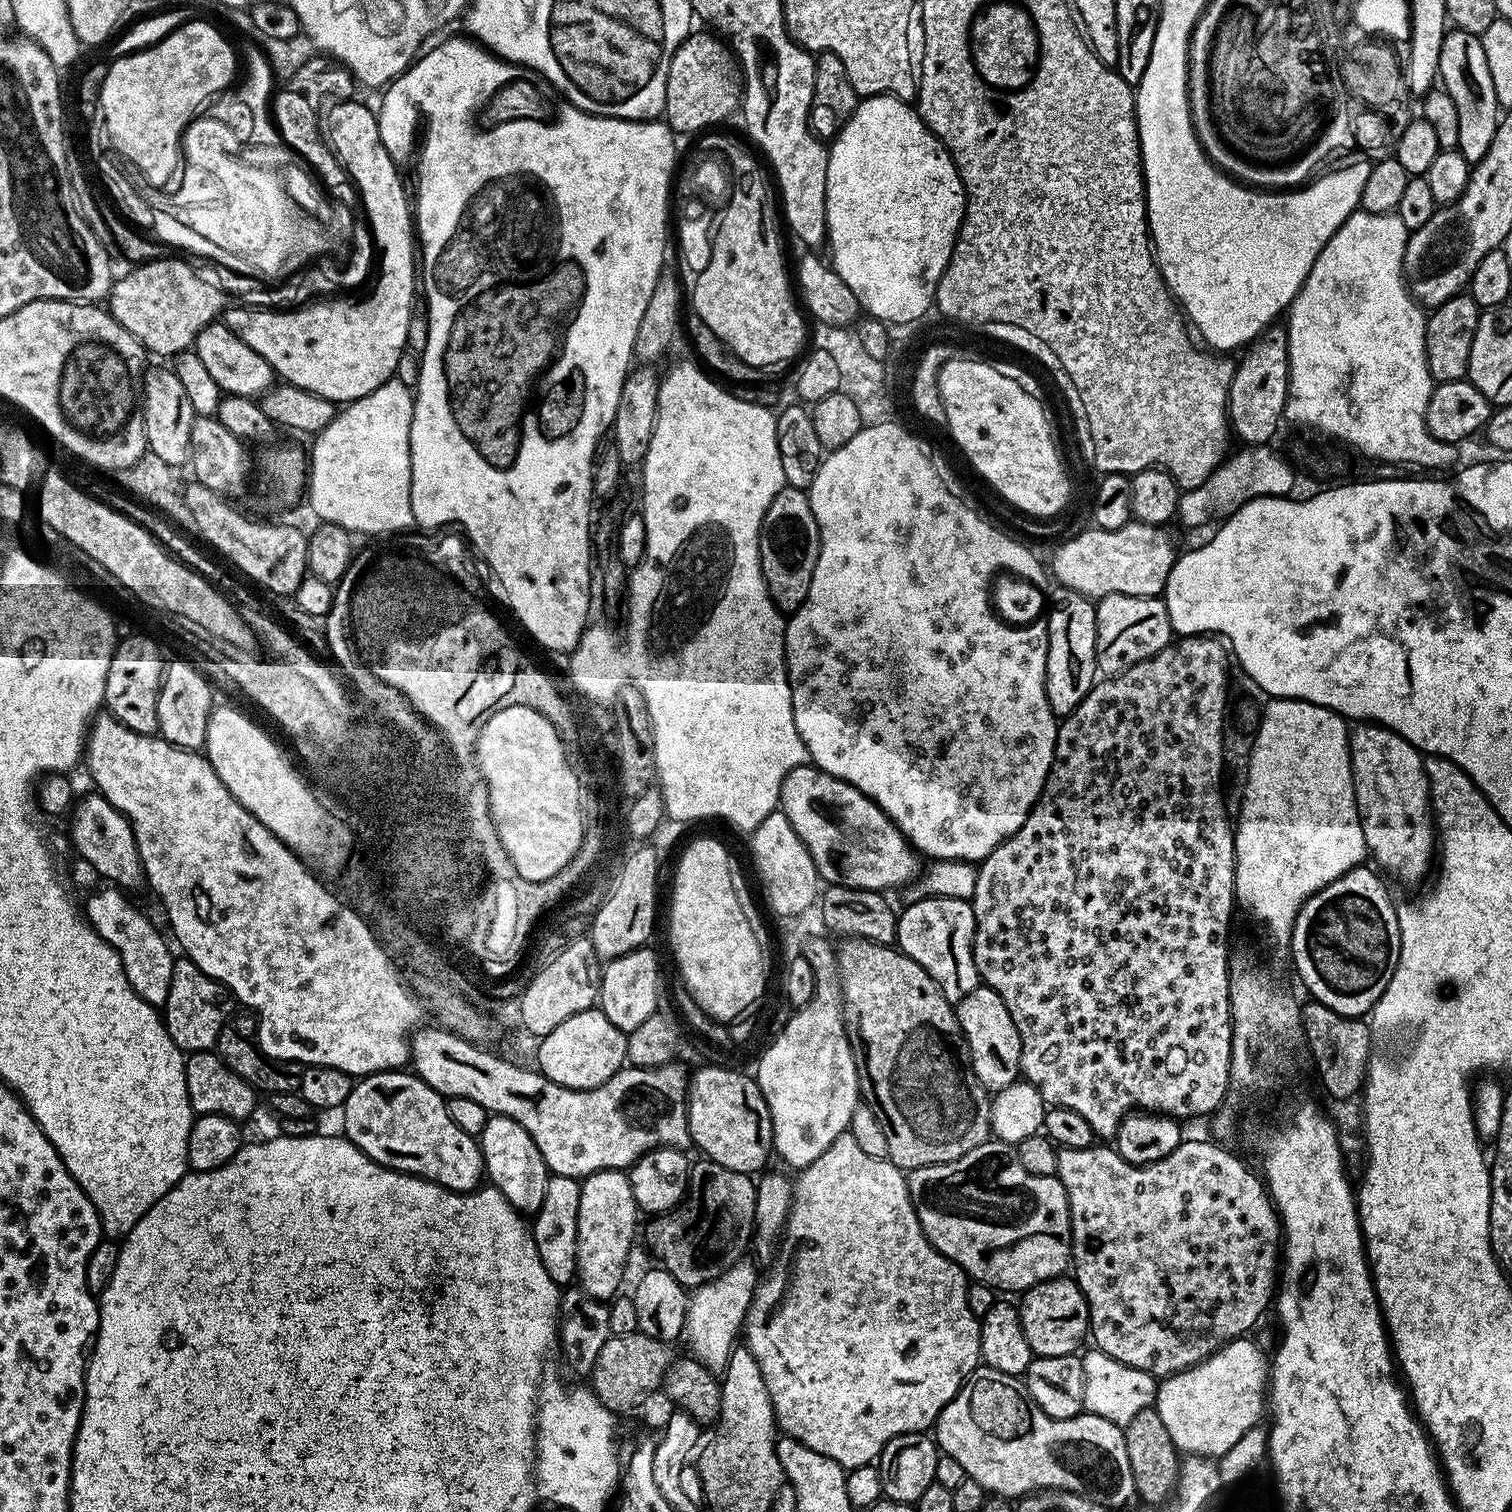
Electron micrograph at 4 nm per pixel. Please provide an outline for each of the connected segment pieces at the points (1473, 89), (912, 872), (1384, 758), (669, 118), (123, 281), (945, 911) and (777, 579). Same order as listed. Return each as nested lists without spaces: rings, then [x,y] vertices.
[[[1458,27],[1445,31],[1438,80],[1443,91],[1454,98],[1454,106],[1458,110],[1457,151],[1461,152],[1469,165],[1474,165],[1489,150],[1499,124],[1494,82],[1490,78],[1490,66],[1486,62],[1484,41],[1477,33],[1463,32]]]
[[[821,768],[790,770],[780,786],[778,808],[790,818],[790,826],[810,850],[810,858],[814,858],[821,881],[829,885],[880,892],[899,884],[912,884],[921,871],[917,853],[887,814],[853,784],[834,778]]]
[[[1364,722],[1351,733],[1352,741],[1352,777],[1356,809],[1360,815],[1360,825],[1364,835],[1364,847],[1376,859],[1377,869],[1385,868],[1392,876],[1397,876],[1404,884],[1420,880],[1434,864],[1434,849],[1438,844],[1438,828],[1434,823],[1432,806],[1432,787],[1424,772],[1424,756],[1419,748],[1409,740],[1402,738],[1388,728],[1382,728],[1375,722]]]
[[[703,31],[689,33],[670,62],[662,114],[675,135],[695,135],[694,132],[726,119],[742,102],[744,80],[733,51],[717,35]]]
[[[174,256],[135,265],[130,271],[113,283],[106,306],[113,318],[134,334],[151,355],[172,358],[187,351],[201,329],[227,309],[227,291],[198,276],[190,265]]]
[[[934,897],[909,904],[899,913],[896,939],[899,951],[918,962],[932,975],[947,1000],[959,1002],[978,987],[972,943],[976,937],[976,919],[971,903],[950,897]]]
[[[787,486],[781,488],[774,502],[770,502],[760,527],[760,569],[768,597],[781,613],[795,612],[806,598],[819,553],[820,531],[807,491]]]

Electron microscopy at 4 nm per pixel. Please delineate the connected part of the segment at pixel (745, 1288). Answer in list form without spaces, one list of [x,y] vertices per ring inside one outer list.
[[[748,1258],[740,1259],[691,1293],[688,1302],[688,1322],[686,1325],[686,1340],[692,1343],[691,1355],[699,1364],[704,1364],[713,1374],[720,1374],[727,1369],[728,1359],[741,1335],[744,1326],[744,1316],[756,1293],[758,1275],[756,1268]]]

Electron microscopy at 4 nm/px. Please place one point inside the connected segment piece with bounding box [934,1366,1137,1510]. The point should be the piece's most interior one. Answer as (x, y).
(1007, 1444)

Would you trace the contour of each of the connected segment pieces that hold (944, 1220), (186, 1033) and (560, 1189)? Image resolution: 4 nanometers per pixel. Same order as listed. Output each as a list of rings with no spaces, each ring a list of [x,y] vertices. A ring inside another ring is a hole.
[[[985,1142],[954,1162],[911,1169],[906,1179],[912,1205],[926,1238],[946,1259],[964,1269],[973,1281],[989,1284],[997,1290],[1023,1289],[1024,1260],[1032,1260],[1032,1272],[1037,1281],[1063,1276],[1069,1271],[1072,1223],[1066,1192],[1055,1176],[1035,1176],[1022,1170],[1009,1145]]]
[[[176,960],[170,994],[162,1006],[162,1019],[170,1038],[185,1053],[203,1052],[215,1049],[220,1031],[233,1015],[234,1000],[223,984],[211,980],[193,960]]]
[[[553,1175],[546,1188],[546,1198],[539,1212],[535,1213],[536,1228],[531,1229],[536,1240],[538,1258],[546,1266],[546,1274],[557,1286],[568,1286],[577,1279],[576,1263],[578,1262],[578,1214],[580,1213],[581,1181],[575,1176]]]

